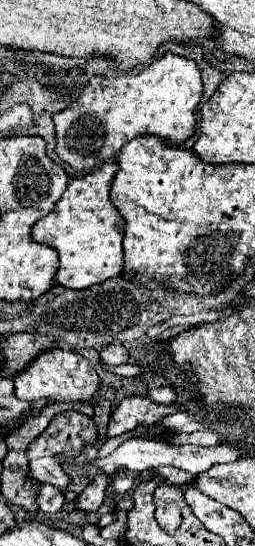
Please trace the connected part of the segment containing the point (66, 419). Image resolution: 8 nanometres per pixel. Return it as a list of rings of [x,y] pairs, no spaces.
[[[64,411],[54,415],[48,429],[28,445],[28,457],[62,455],[62,463],[72,463],[88,443],[98,439],[98,429],[94,421],[80,411]]]

